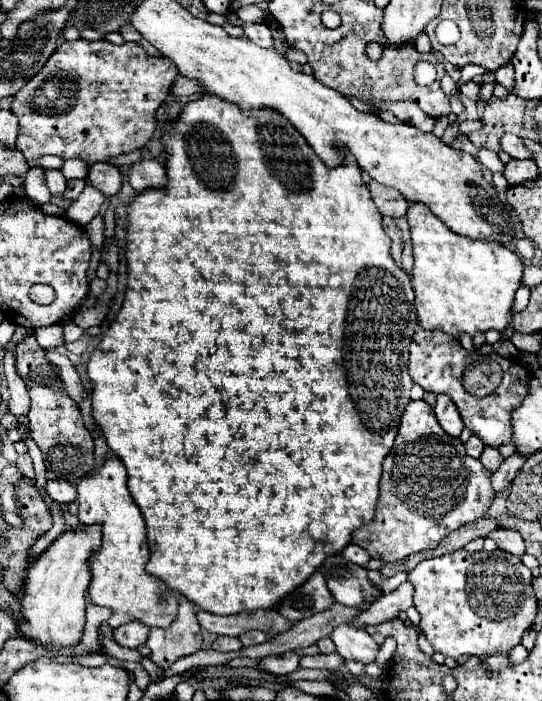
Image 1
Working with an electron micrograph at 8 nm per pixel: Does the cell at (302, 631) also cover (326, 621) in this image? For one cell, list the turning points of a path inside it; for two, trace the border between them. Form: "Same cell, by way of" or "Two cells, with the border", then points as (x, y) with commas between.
Same cell, by way of (311, 623)

